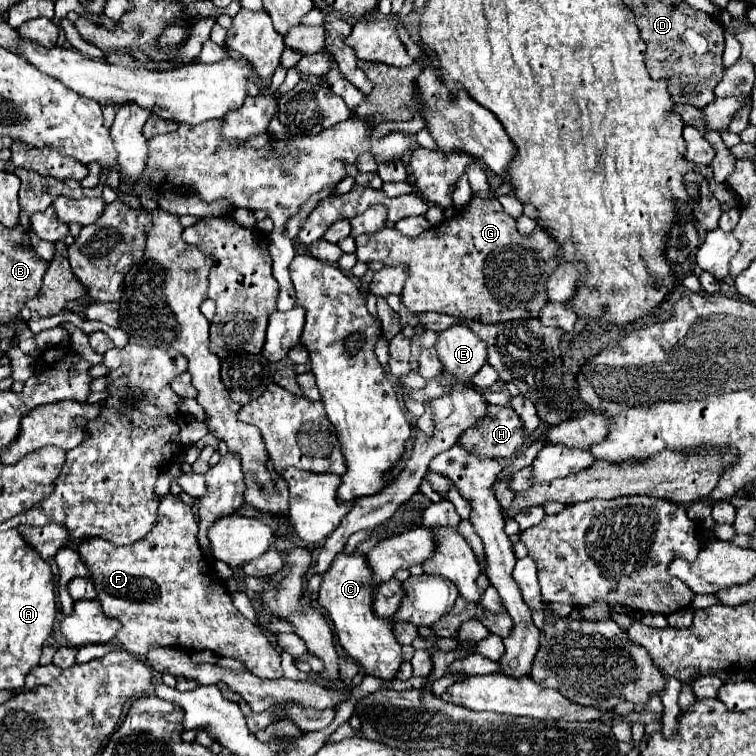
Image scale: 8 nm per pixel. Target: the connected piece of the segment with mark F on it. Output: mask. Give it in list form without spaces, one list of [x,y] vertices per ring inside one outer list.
[[[172,494],[160,498],[158,522],[154,530],[136,544],[116,546],[104,538],[90,538],[78,546],[78,552],[82,556],[82,562],[92,572],[92,582],[98,592],[102,612],[122,622],[116,640],[130,654],[144,656],[150,646],[174,646],[178,650],[192,648],[192,652],[210,650],[216,652],[216,656],[236,658],[244,662],[248,670],[254,672],[258,678],[282,678],[280,652],[270,644],[260,624],[250,622],[236,610],[226,584],[202,554],[202,548],[198,544],[198,524],[194,520],[192,508],[180,498]]]

